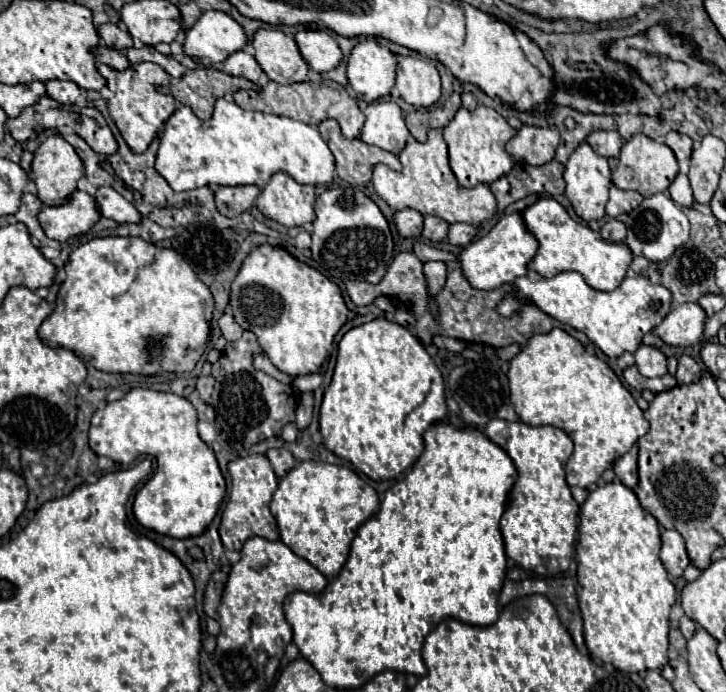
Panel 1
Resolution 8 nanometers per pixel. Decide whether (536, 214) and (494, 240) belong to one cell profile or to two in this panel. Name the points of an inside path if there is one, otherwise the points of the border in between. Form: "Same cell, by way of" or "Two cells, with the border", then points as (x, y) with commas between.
Two cells, with the border (521, 213), (525, 227), (527, 227), (529, 233), (535, 237), (538, 243), (537, 252), (527, 265), (529, 273)

